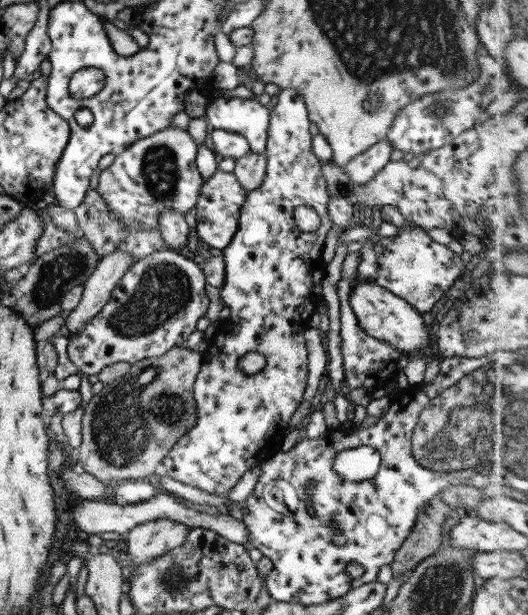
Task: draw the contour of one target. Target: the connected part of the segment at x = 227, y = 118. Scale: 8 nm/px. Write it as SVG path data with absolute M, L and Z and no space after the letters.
M226 91L208 95L204 107L206 123L213 129L238 133L248 142L249 152L264 153L270 106L250 98L239 98Z

